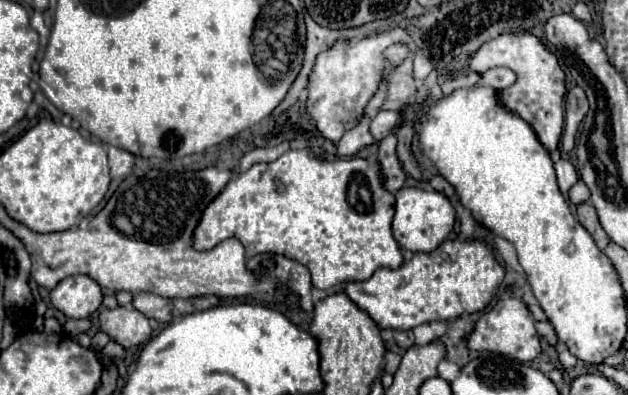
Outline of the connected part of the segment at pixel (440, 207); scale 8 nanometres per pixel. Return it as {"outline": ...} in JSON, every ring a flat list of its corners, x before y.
{"outline":[[404,187,396,191,396,215,392,221,394,239,406,251,434,251,454,227,454,207,438,191,422,191,416,187]]}

